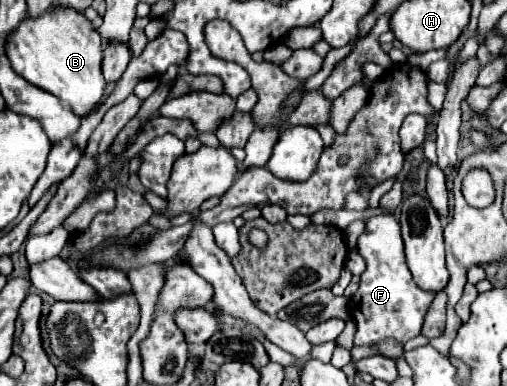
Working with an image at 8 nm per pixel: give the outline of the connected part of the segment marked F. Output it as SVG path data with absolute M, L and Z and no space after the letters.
M376 215L364 223L366 229L358 237L358 253L366 261L366 271L362 273L356 295L350 299L350 311L358 327L354 345L376 345L386 339L394 339L396 343L404 345L408 339L420 335L424 315L434 295L414 287L410 269L406 265L404 245L400 243L400 225L394 215Z

